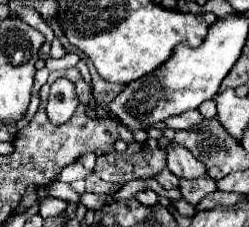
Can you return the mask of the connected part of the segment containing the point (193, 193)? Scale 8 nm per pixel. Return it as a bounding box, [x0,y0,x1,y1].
[179,176,217,206]

